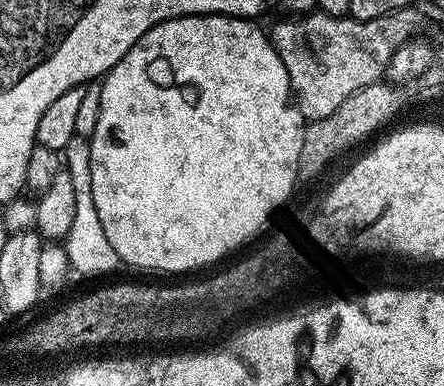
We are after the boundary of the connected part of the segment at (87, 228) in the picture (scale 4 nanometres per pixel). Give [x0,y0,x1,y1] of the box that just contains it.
[63,136,122,278]

